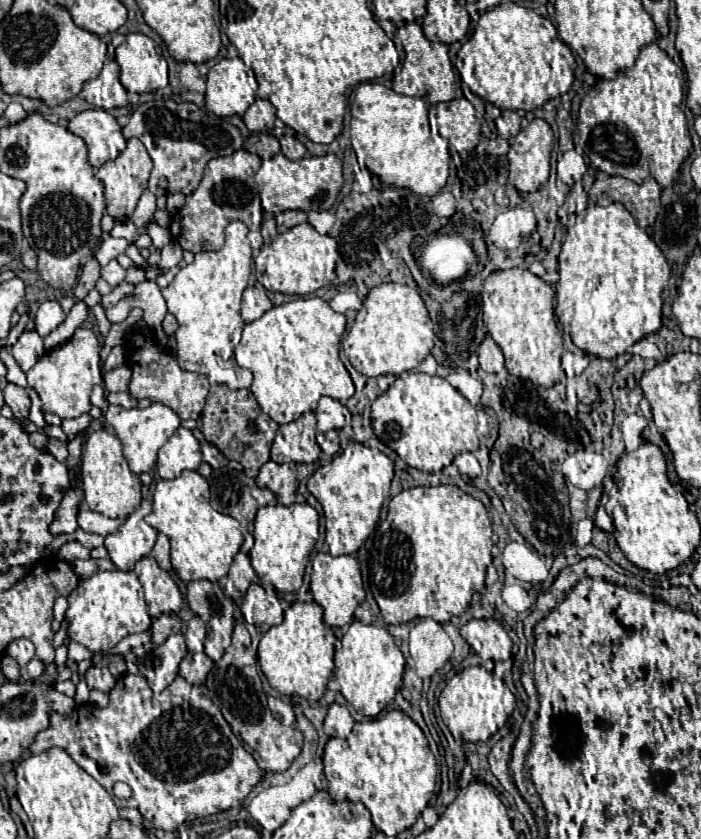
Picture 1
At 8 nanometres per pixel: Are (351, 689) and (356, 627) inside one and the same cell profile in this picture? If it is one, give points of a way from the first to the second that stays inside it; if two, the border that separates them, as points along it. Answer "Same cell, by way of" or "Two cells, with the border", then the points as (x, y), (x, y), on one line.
Same cell, by way of (350, 664), (353, 656)

